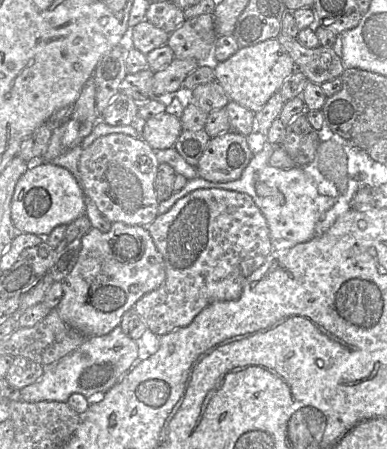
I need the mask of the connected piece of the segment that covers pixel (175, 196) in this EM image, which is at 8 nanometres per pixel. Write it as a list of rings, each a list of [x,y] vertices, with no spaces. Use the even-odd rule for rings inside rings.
[[[267,141],[263,149],[251,158],[241,177],[229,182],[210,182],[202,179],[198,176],[196,168],[189,165],[173,147],[155,150],[159,163],[169,164],[175,170],[176,175],[180,174],[188,179],[188,182],[183,189],[178,192],[174,192],[168,199],[159,202],[159,215],[170,210],[179,199],[197,189],[215,188],[231,190],[245,193],[253,199],[254,203],[260,209],[262,215],[267,221],[270,237],[273,241],[273,249],[285,249],[311,240],[315,236],[315,227],[317,223],[335,204],[336,198],[321,195],[318,192],[317,184],[311,176],[304,172],[302,168],[293,167],[290,169],[278,169],[270,166],[269,159],[276,149],[275,147],[276,146]],[[257,182],[262,182],[267,184],[269,187],[277,188],[284,196],[283,203],[275,203],[272,196],[262,197],[258,195],[256,191]]]

